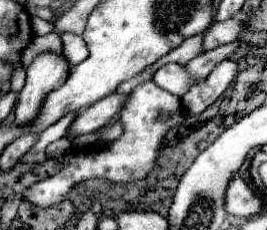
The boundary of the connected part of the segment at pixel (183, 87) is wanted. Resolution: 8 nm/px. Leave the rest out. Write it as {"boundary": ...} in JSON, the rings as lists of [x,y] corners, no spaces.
{"boundary":[[[166,64],[162,66],[154,78],[152,78],[162,90],[168,90],[176,96],[184,96],[186,90],[192,86],[190,80],[188,80],[188,74],[186,70],[180,66],[180,64]]]}

